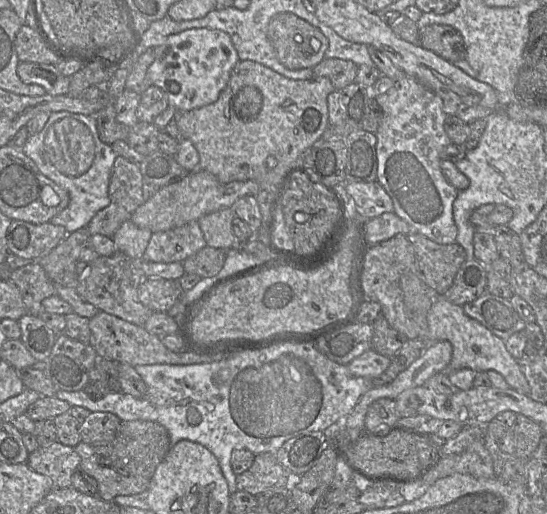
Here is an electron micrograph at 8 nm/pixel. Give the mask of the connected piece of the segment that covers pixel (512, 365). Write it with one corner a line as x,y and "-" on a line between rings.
438,296
427,314
427,323
428,342
448,341
452,345
452,357
444,373
448,375
464,368
476,372
494,370
503,376
510,388
520,394
529,395
530,387
522,372
521,363
507,351
505,341
477,320
467,316
462,306
451,303
443,296

